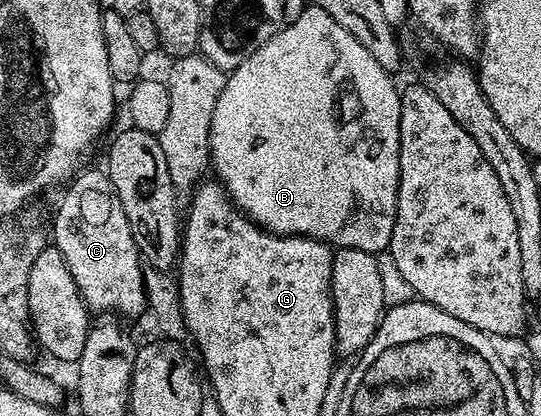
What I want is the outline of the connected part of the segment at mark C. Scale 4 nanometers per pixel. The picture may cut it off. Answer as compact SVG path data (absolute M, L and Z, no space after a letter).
M106 171L82 172L66 185L67 193L55 212L53 246L61 250L65 266L69 266L69 274L73 274L73 282L77 282L77 290L92 313L114 314L119 318L144 315L147 307L147 295L143 289L144 265L129 230L129 218L125 218L125 210L121 210L121 198L117 198Z

